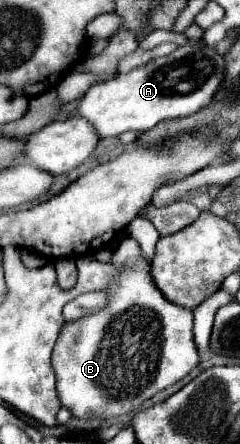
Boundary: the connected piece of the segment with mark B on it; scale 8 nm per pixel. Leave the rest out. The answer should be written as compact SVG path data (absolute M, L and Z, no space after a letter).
M125 237L115 249L111 263L129 265L129 271L121 273L107 289L111 293L111 303L93 315L67 323L55 345L53 369L57 375L59 401L79 419L125 415L137 409L157 391L183 379L199 363L199 351L193 339L193 311L167 301L151 281L149 263L139 257L139 243L133 237Z

